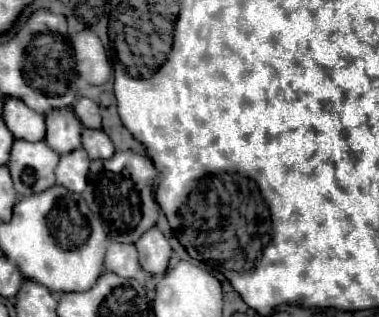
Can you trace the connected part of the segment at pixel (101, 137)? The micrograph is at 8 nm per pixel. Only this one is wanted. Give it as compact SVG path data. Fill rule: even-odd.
M84 129L82 147L90 155L90 159L110 159L110 155L114 155L114 145L102 129Z

